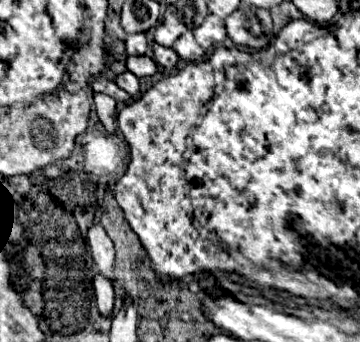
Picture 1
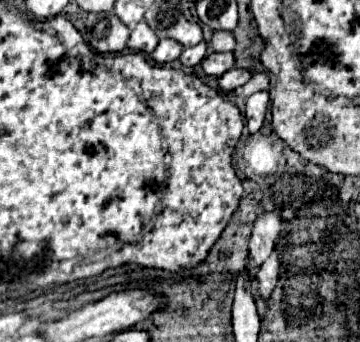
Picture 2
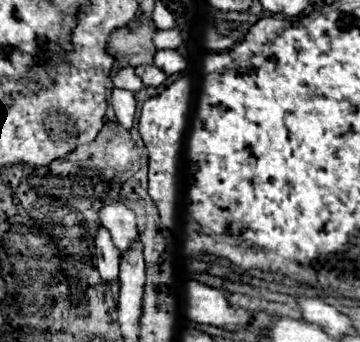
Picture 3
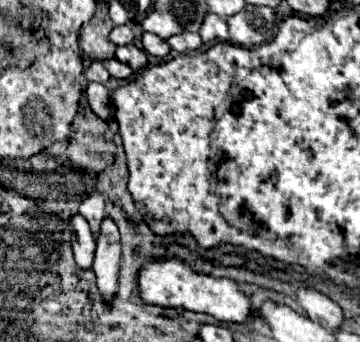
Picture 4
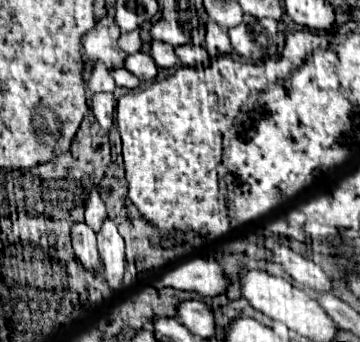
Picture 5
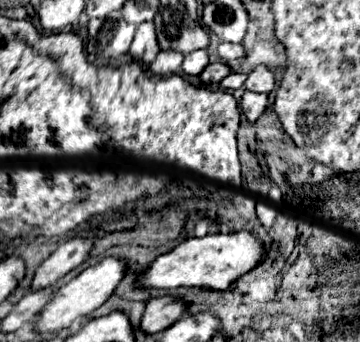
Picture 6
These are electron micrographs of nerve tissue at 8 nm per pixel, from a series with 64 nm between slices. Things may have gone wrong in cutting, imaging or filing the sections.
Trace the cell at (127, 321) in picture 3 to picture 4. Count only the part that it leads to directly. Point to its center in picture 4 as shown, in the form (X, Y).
(108, 247)

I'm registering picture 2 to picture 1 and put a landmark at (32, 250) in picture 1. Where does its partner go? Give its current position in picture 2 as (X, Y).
(332, 246)

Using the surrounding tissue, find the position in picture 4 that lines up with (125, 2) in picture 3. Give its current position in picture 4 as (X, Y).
(92, 0)

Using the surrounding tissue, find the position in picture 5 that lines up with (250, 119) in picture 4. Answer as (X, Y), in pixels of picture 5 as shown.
(256, 146)

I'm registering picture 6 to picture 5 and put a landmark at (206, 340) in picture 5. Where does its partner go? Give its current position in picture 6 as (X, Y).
(142, 339)

